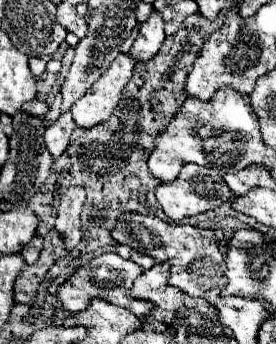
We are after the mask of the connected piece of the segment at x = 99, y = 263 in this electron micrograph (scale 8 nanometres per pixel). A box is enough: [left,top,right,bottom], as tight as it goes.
[56,252,152,316]

